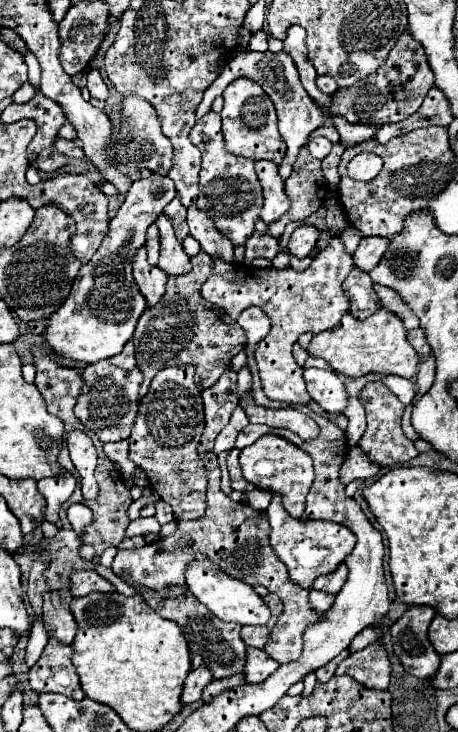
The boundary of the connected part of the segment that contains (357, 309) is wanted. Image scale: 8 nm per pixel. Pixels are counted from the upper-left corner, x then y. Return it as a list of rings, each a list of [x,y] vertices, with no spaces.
[[[354,267],[350,271],[350,275],[344,281],[344,293],[350,297],[350,313],[354,317],[366,319],[370,317],[374,311],[380,309],[380,301],[378,295],[374,293],[372,287],[372,279],[366,271]]]

